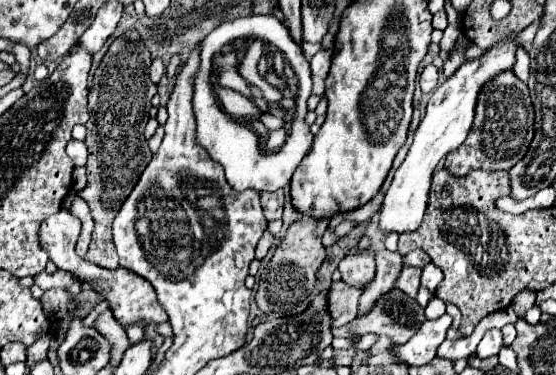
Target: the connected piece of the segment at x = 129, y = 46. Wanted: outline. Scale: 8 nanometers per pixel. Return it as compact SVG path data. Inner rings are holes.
M125 32L109 46L107 54L103 56L103 62L95 70L93 86L89 92L91 118L85 124L85 144L89 150L89 160L85 166L87 186L79 192L79 198L83 198L89 204L95 228L85 260L109 270L119 266L111 238L111 222L153 156L143 136L143 128L149 120L151 98L157 94L157 86L149 80L149 66L151 56L145 44L141 42L139 34Z

